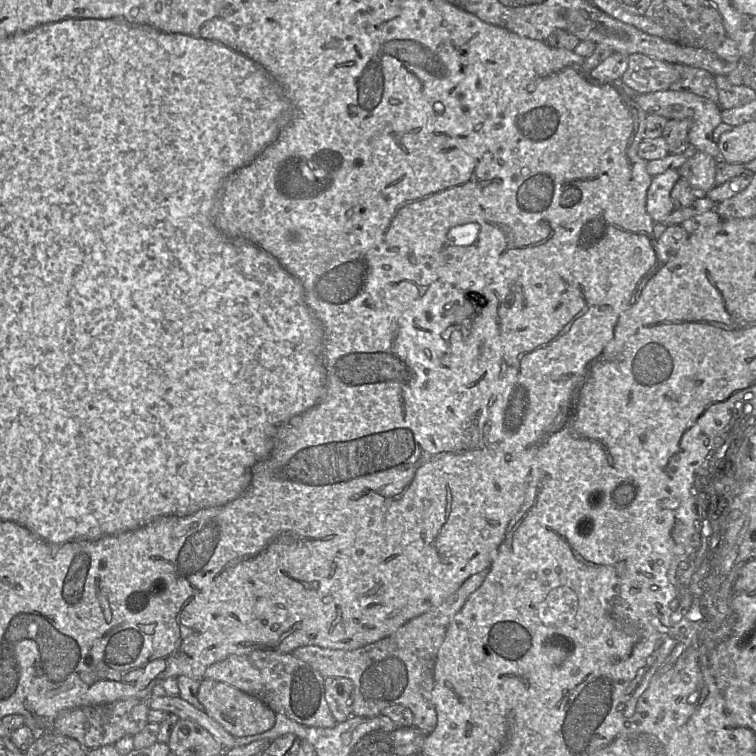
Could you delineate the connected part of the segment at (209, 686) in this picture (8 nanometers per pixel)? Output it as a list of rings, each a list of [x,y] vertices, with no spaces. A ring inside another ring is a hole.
[[[204,678],[200,682],[197,697],[204,711],[235,738],[260,734],[275,725],[276,712],[268,705],[225,682]]]

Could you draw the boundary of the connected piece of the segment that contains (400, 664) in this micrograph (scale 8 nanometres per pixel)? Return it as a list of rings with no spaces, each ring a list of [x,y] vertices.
[[[490,568],[467,578],[455,594],[440,606],[410,620],[393,634],[355,650],[323,648],[317,645],[301,646],[292,654],[316,669],[324,678],[346,677],[353,682],[354,716],[374,717],[392,705],[410,709],[414,726],[425,735],[437,725],[437,713],[432,701],[434,668],[447,628],[467,599],[482,585]]]

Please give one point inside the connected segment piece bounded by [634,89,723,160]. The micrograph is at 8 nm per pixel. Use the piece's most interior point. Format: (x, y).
(705, 115)

